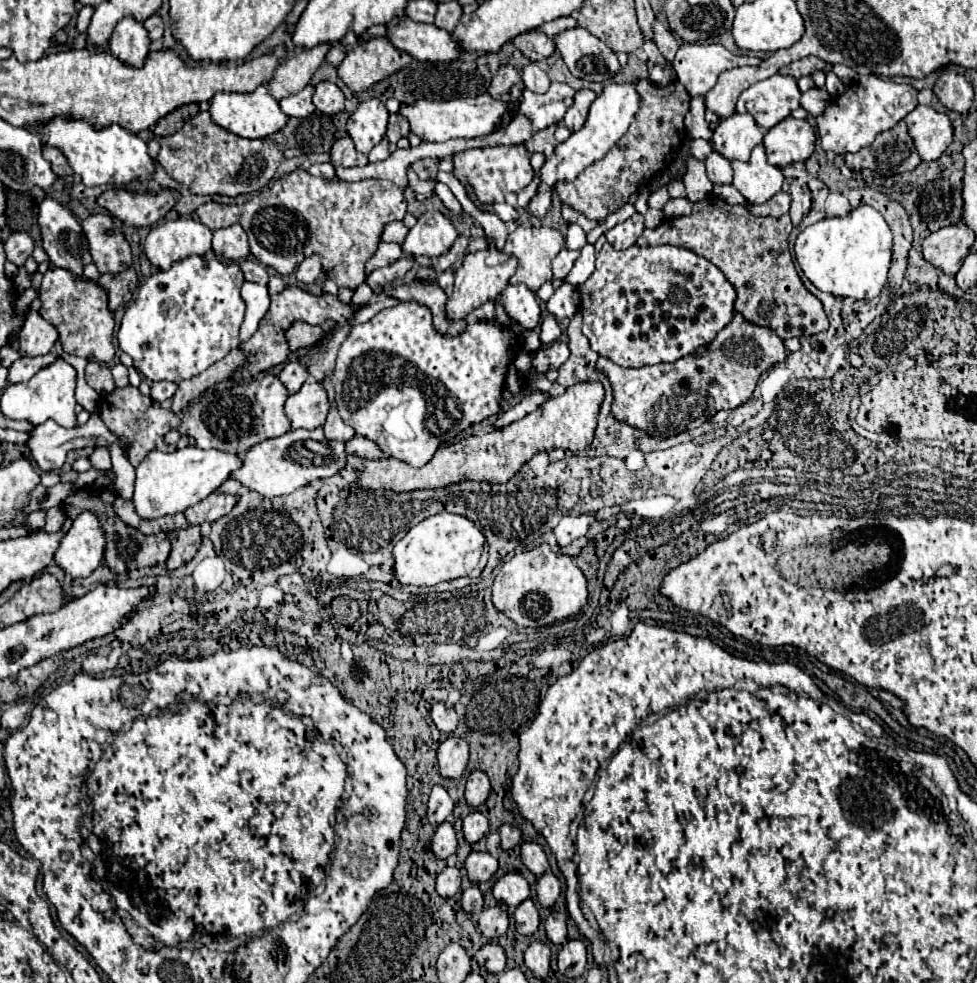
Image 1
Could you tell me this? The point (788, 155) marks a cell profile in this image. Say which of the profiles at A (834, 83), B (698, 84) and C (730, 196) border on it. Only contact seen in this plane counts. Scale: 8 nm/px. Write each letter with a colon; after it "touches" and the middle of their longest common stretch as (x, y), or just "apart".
A: apart
B: apart
C: apart

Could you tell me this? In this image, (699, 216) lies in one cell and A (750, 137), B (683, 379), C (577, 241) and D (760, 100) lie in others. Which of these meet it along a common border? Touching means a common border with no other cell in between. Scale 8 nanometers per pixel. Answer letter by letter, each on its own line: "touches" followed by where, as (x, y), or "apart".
A: apart
B: touches (760, 325)
C: apart
D: apart

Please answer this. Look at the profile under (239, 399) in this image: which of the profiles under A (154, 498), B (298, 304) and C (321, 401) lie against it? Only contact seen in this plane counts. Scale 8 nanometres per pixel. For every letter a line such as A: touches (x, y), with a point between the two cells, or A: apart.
A: touches (218, 449)
B: touches (245, 380)
C: touches (284, 413)

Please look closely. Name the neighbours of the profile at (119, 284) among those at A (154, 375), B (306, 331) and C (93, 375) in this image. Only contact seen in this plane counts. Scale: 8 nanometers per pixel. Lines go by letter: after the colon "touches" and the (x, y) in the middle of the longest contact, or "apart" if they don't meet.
A: touches (134, 294)
B: apart
C: apart

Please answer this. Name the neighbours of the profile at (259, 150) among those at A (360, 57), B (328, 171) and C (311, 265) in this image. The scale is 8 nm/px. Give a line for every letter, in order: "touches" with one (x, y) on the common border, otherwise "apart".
A: apart
B: apart
C: apart

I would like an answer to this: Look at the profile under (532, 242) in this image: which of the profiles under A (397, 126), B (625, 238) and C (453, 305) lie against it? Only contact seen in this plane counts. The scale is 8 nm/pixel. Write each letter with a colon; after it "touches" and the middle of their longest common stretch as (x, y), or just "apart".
A: apart
B: apart
C: touches (516, 261)

